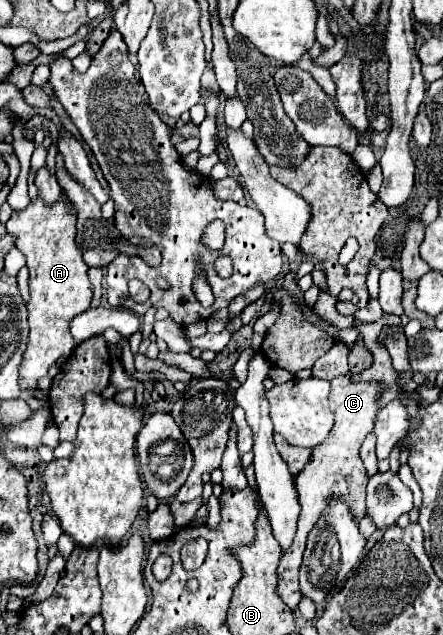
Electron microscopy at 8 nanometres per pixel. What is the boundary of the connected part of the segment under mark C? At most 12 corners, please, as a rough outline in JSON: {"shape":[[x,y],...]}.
{"shape":[[331,381],[335,425],[295,477],[301,517],[277,575],[281,599],[303,599],[307,535],[331,499],[365,517],[359,457],[381,383]]}

